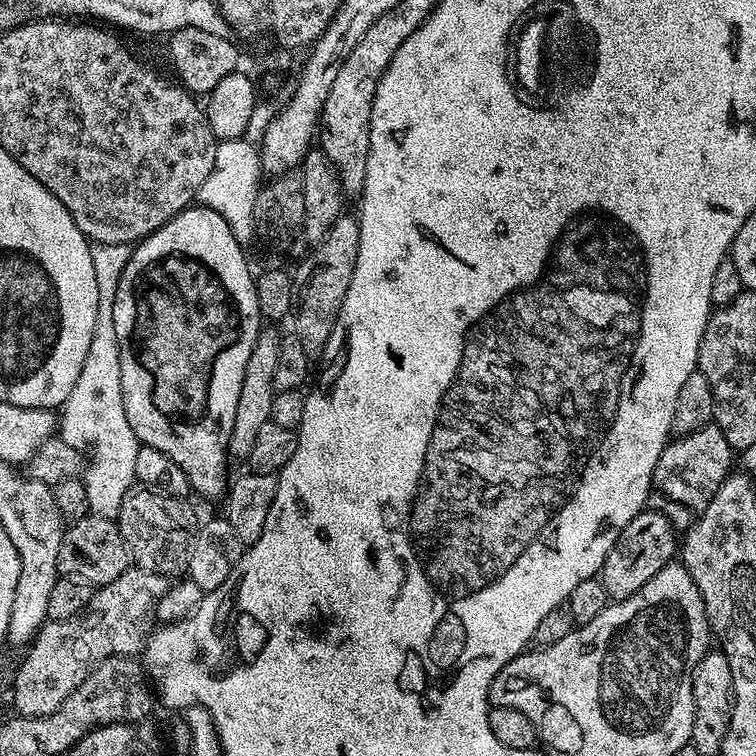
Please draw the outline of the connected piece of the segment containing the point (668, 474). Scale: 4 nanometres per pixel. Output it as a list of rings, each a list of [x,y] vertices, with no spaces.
[[[710,423],[705,428],[694,430],[685,436],[676,436],[665,444],[652,475],[653,485],[668,501],[662,505],[662,511],[669,520],[679,522],[683,518],[683,508],[689,508],[692,514],[706,510],[706,506],[718,494],[718,486],[733,471],[732,456],[734,449],[726,442],[726,434]]]

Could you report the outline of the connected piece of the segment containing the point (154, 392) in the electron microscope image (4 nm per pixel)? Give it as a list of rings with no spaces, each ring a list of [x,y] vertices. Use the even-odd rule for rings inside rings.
[[[189,206],[131,249],[126,270],[122,270],[122,278],[114,284],[114,334],[118,334],[118,350],[122,362],[122,398],[126,406],[126,418],[141,445],[162,450],[162,454],[166,454],[166,458],[173,460],[182,470],[182,474],[186,474],[189,489],[208,500],[216,500],[219,496],[221,499],[228,491],[228,439],[234,430],[234,410],[238,410],[238,393],[242,390],[242,374],[246,374],[246,361],[250,359],[250,350],[254,350],[256,339],[262,331],[254,272],[248,269],[244,252],[245,245],[240,244],[238,238],[234,238],[234,230],[226,226],[226,220],[220,214],[214,214],[214,210],[203,206]]]

